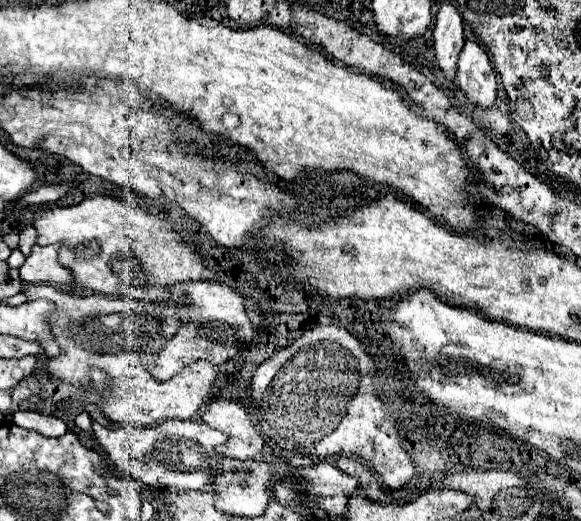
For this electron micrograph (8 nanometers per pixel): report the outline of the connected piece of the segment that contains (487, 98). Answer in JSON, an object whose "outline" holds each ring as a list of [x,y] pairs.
{"outline":[[[468,40],[464,44],[458,60],[456,82],[472,104],[480,108],[490,108],[494,104],[498,90],[496,74],[488,54],[478,42]]]}

